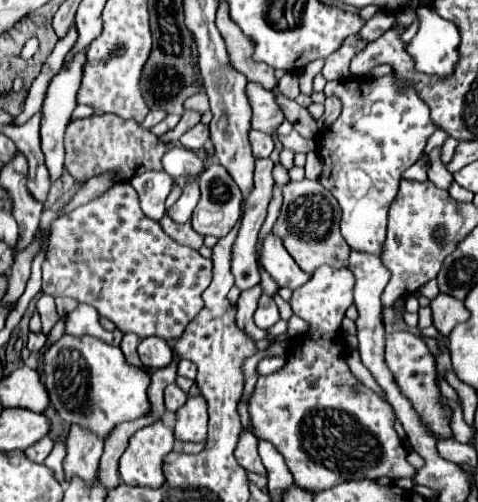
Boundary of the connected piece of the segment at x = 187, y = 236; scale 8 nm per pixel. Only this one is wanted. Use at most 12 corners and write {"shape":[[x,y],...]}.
{"shape":[[161,219],[161,227],[171,239],[191,249],[201,249],[203,235],[191,223],[179,225]]}

